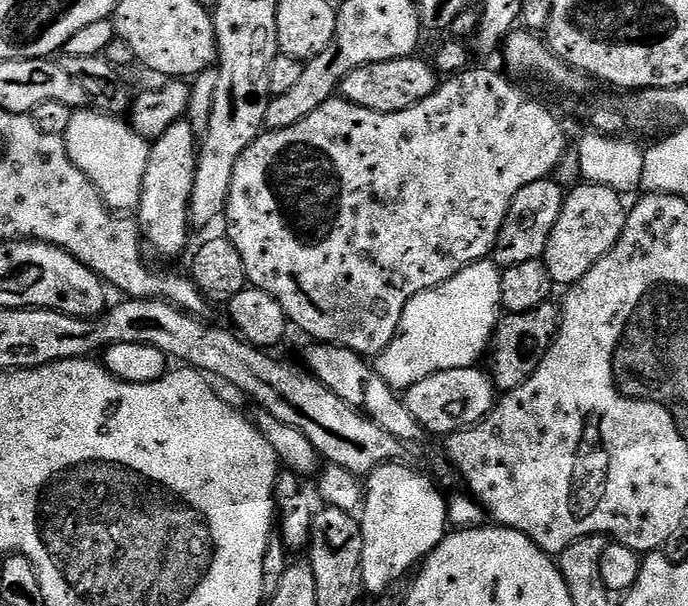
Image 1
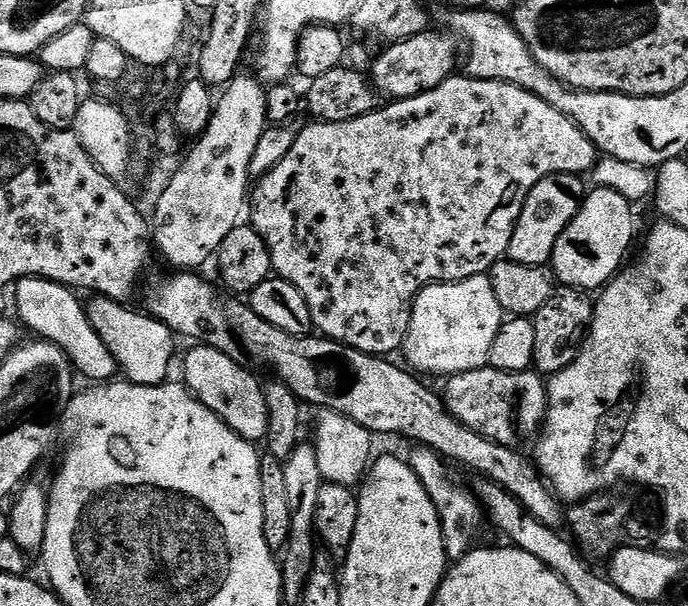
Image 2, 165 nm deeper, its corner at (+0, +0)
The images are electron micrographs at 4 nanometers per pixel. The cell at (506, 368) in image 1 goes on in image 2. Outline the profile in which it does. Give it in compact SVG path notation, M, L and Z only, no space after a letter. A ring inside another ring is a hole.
M567 286L557 287L550 302L546 302L546 306L542 306L542 310L538 310L531 321L530 335L534 346L532 363L535 371L551 378L570 366L570 362L574 362L580 353L580 345L584 343L588 327L592 325L593 307L593 297L587 291Z

